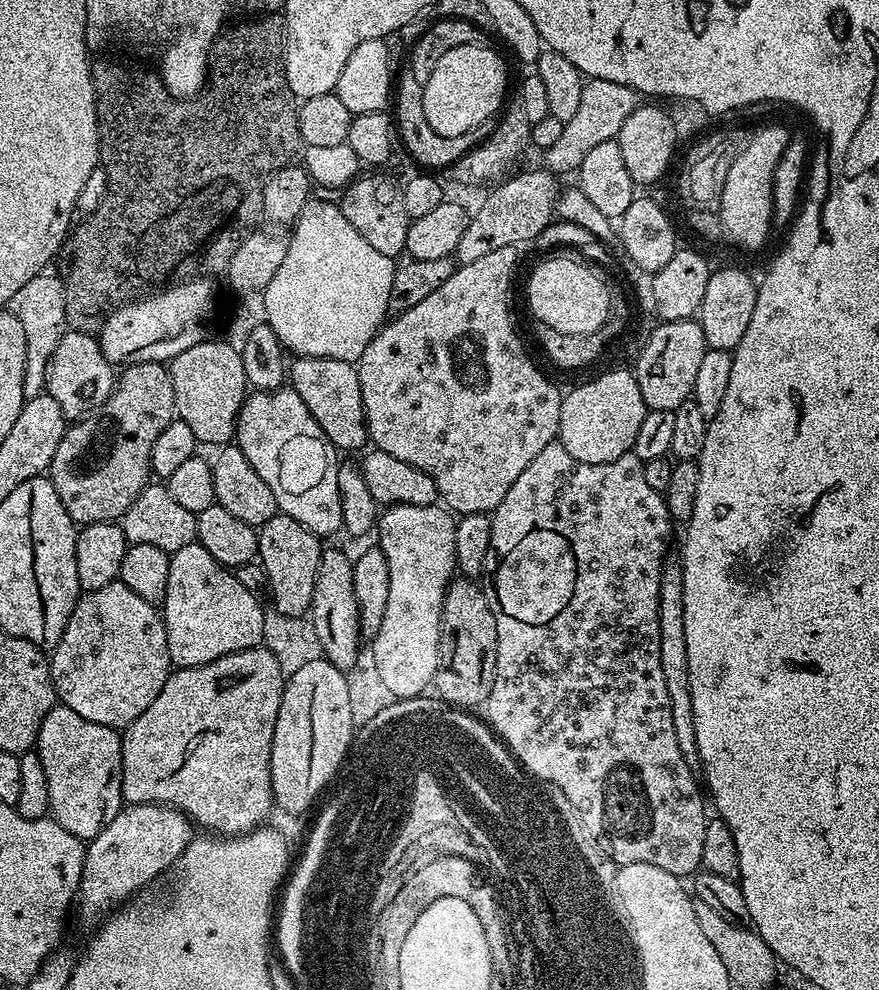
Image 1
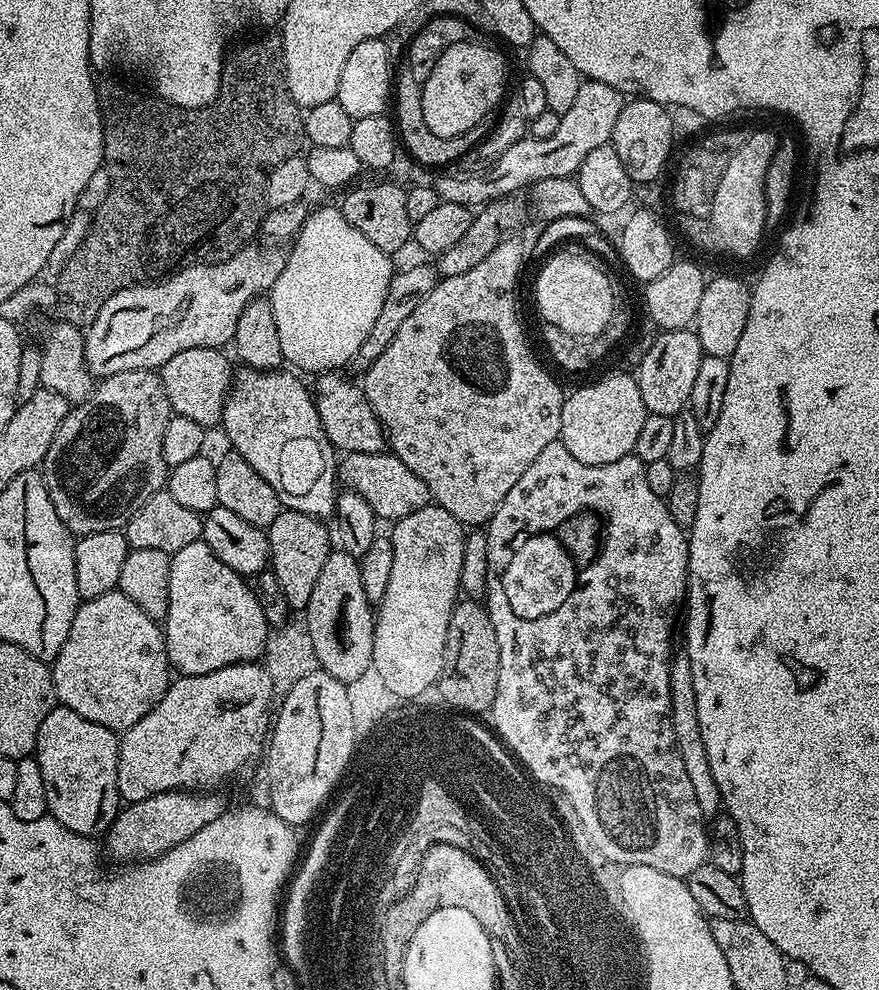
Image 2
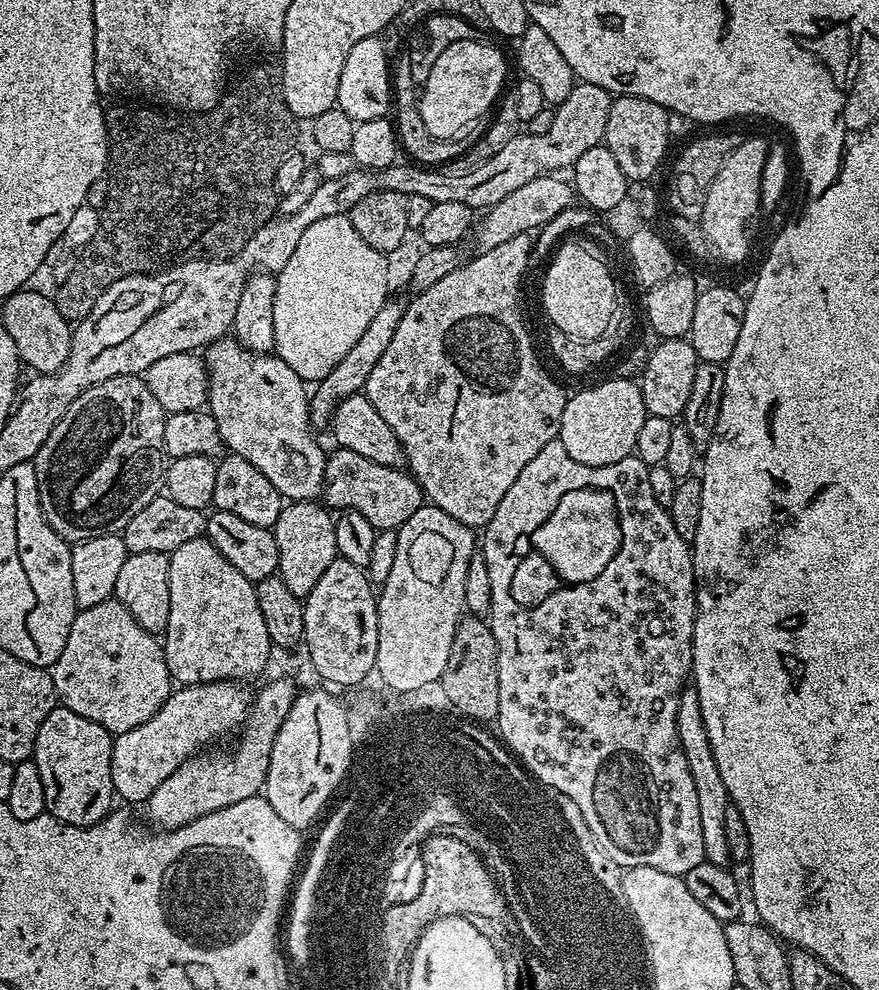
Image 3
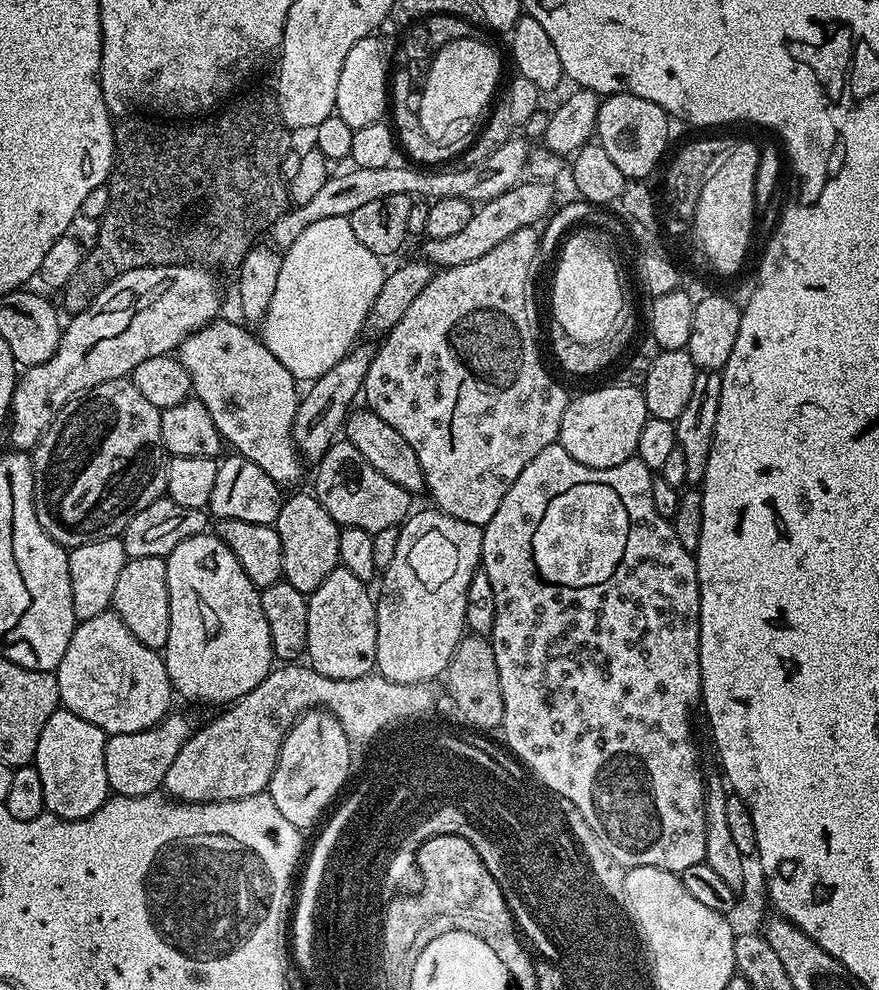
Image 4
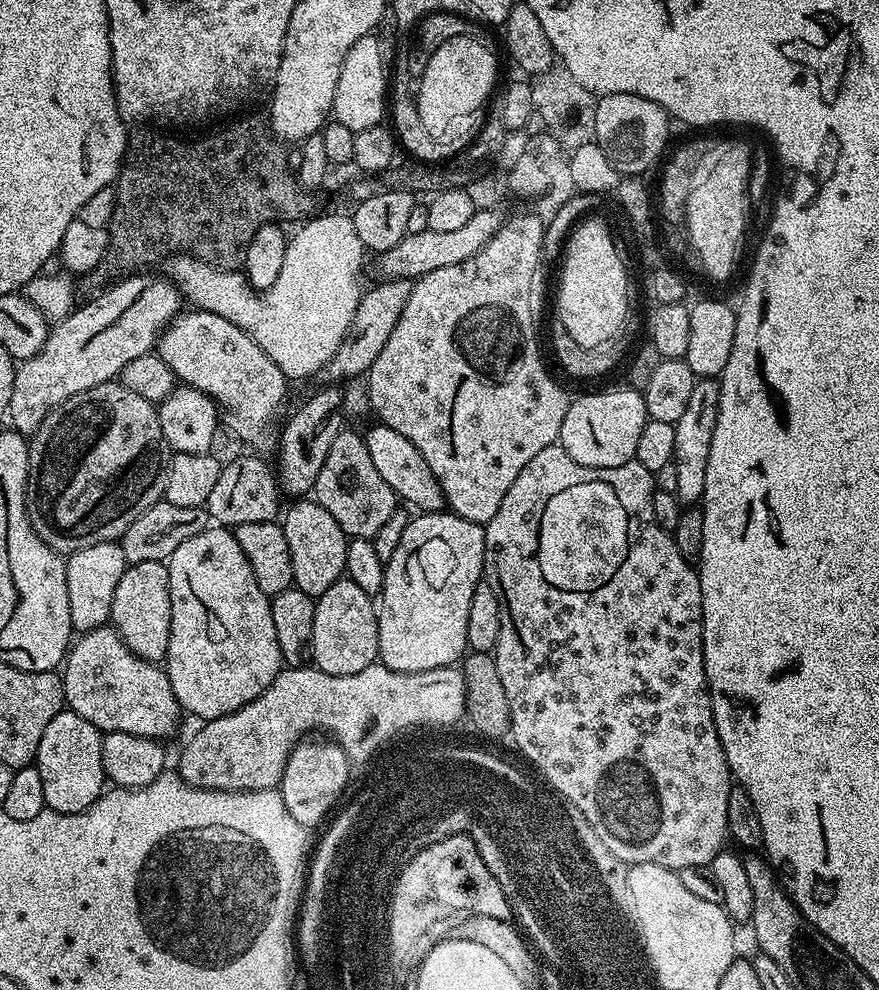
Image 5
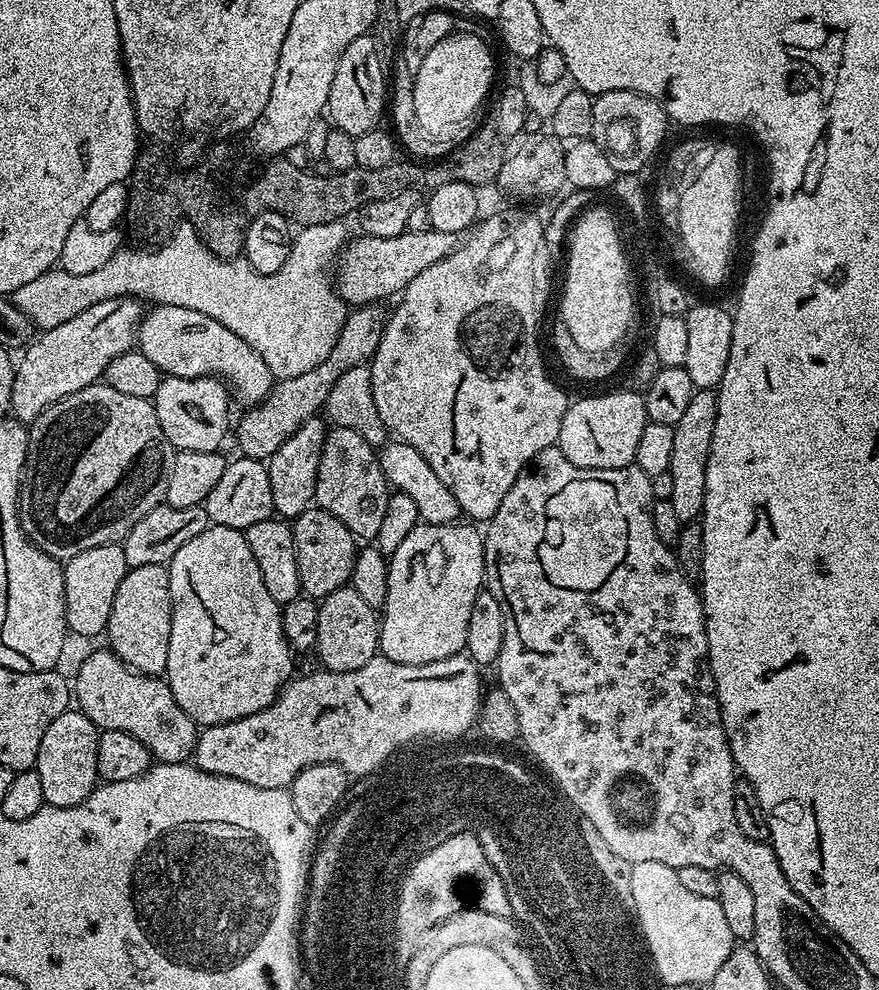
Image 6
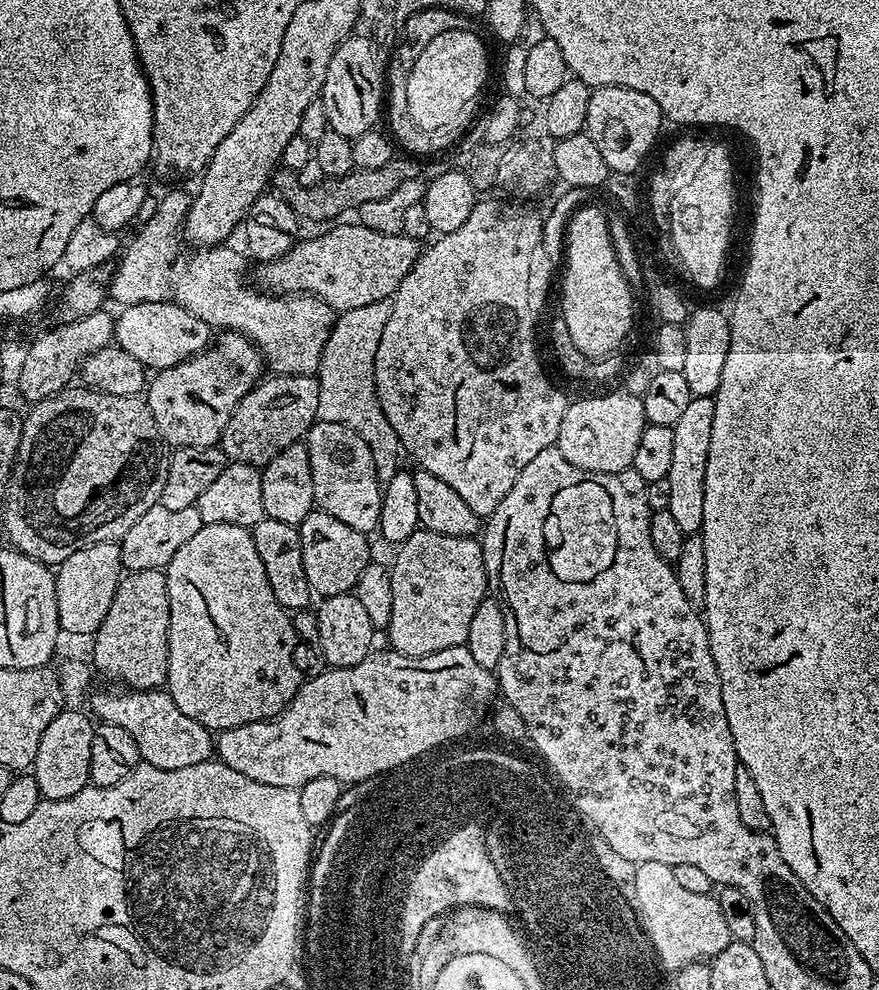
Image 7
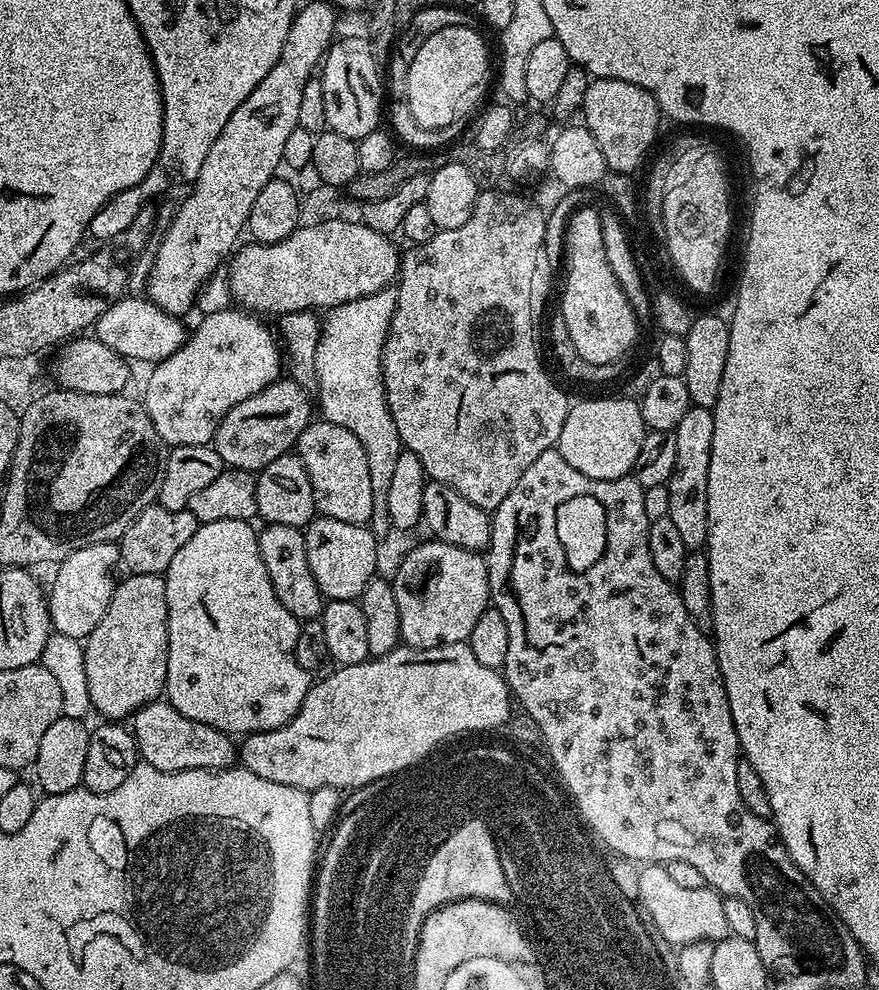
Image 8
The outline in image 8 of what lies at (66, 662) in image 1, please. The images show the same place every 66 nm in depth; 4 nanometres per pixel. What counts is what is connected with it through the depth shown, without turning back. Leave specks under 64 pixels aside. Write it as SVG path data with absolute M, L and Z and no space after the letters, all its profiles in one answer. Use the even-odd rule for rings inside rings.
M164 698L137 710L136 715L131 717L130 731L136 738L139 759L154 766L154 770L221 772L224 768L233 767L238 760L238 744L229 733L219 732L217 728L202 722L194 722L186 718L186 714L178 714L178 710L174 710L174 706Z

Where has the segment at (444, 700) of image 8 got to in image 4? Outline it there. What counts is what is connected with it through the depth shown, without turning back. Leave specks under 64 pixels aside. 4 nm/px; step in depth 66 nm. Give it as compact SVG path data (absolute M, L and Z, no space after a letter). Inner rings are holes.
M288 662L283 666L273 667L268 677L258 682L258 686L250 690L250 694L225 707L221 711L224 713L214 717L205 728L197 727L182 746L182 750L178 750L178 758L170 762L170 770L166 770L166 778L162 785L163 791L171 799L185 804L209 804L256 796L267 789L274 774L274 766L278 762L278 754L282 750L282 742L302 713L313 708L322 708L334 718L338 718L342 730L346 730L346 734L353 741L372 742L385 730L391 729L405 713L421 709L430 697L427 687L390 682L379 674L350 678L349 681L336 681L334 678L323 677L313 668L301 664L303 663Z

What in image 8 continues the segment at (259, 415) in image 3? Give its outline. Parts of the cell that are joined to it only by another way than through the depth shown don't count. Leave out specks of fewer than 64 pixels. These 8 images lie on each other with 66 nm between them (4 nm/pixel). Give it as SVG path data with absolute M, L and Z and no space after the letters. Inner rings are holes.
M125 294L97 318L94 325L95 339L102 342L102 346L110 346L119 356L129 362L145 360L148 366L155 366L161 360L170 358L179 350L186 339L184 320L179 316L172 316L162 311L158 305L140 294Z

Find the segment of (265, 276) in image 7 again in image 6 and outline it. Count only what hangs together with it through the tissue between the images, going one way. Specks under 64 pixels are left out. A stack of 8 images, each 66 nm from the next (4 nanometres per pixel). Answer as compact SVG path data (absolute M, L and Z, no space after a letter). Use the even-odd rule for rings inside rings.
M432 228L406 231L394 238L374 238L363 234L357 237L357 240L349 239L334 260L334 287L348 306L372 306L380 302L376 300L395 297L407 284L414 282L426 266L434 266L434 262L446 258L458 246L457 234L442 234Z

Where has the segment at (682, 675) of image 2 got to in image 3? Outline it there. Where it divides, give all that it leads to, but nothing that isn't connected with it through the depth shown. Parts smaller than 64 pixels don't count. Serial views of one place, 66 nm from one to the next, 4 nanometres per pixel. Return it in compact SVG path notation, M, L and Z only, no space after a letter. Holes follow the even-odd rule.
M692 686L685 687L678 698L678 742L682 746L682 754L686 754L686 766L690 766L690 778L694 778L694 790L698 797L698 815L702 822L704 859L710 864L727 865L732 860L730 846L726 846L726 810L730 807L730 801L726 782L722 782L722 774L718 771L718 761L714 758L710 738L706 735L706 722L702 722L702 702L698 702L698 694Z

